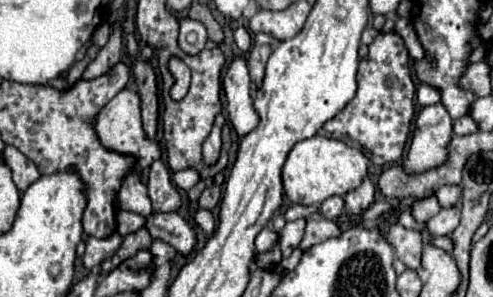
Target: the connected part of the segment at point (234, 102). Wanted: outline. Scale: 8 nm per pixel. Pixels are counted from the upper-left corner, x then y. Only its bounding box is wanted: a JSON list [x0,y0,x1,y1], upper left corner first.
[224,58,258,138]

